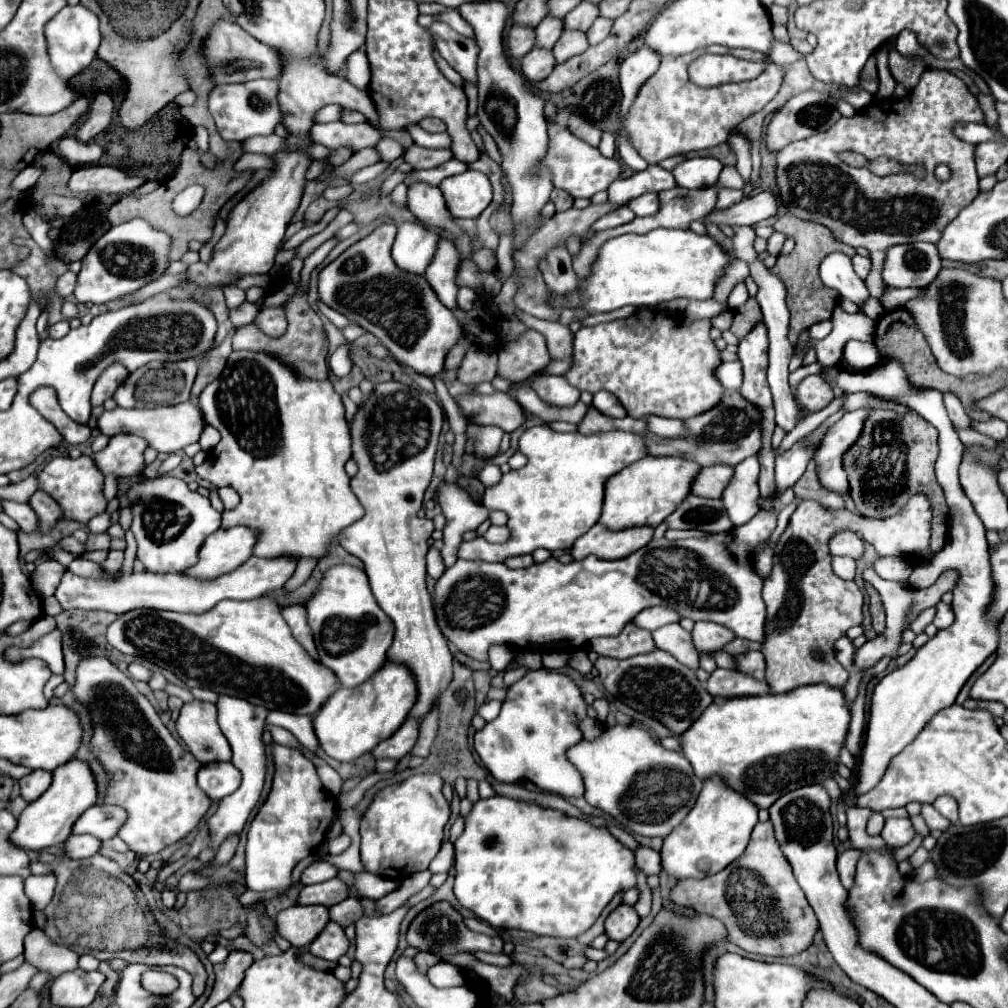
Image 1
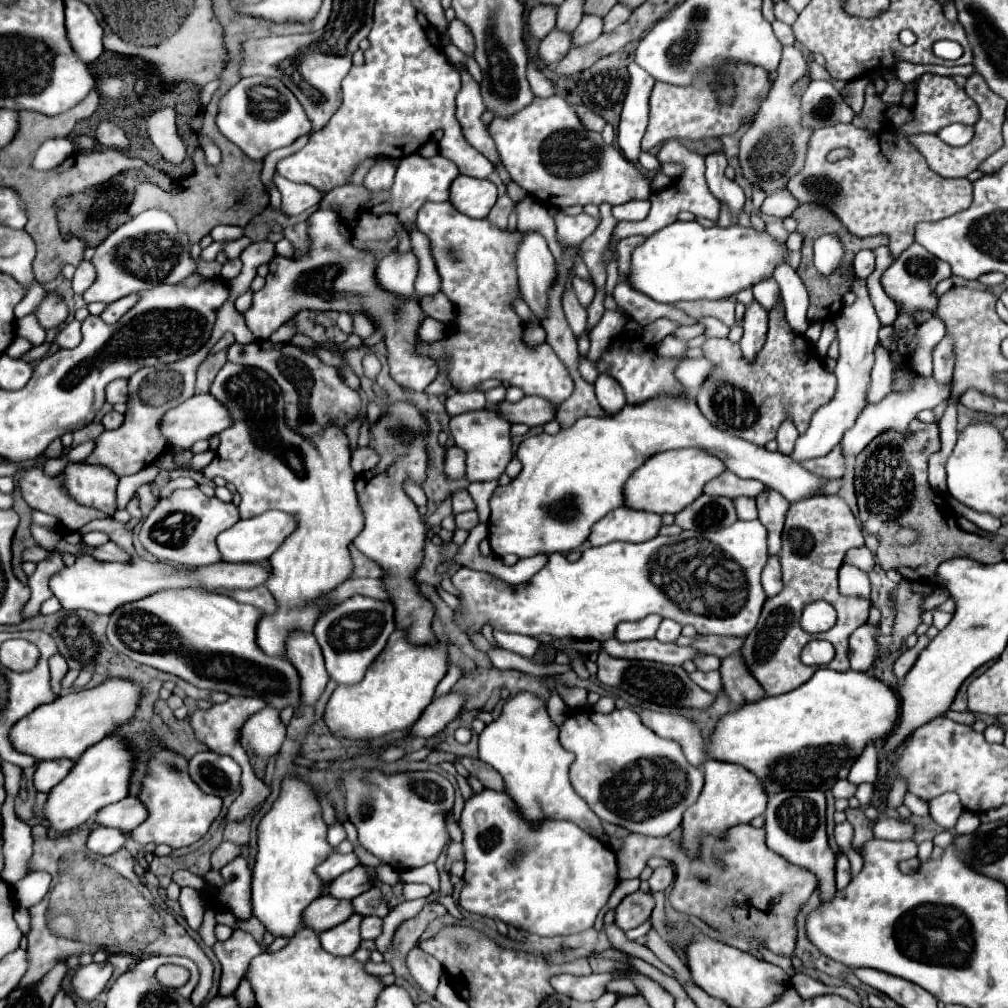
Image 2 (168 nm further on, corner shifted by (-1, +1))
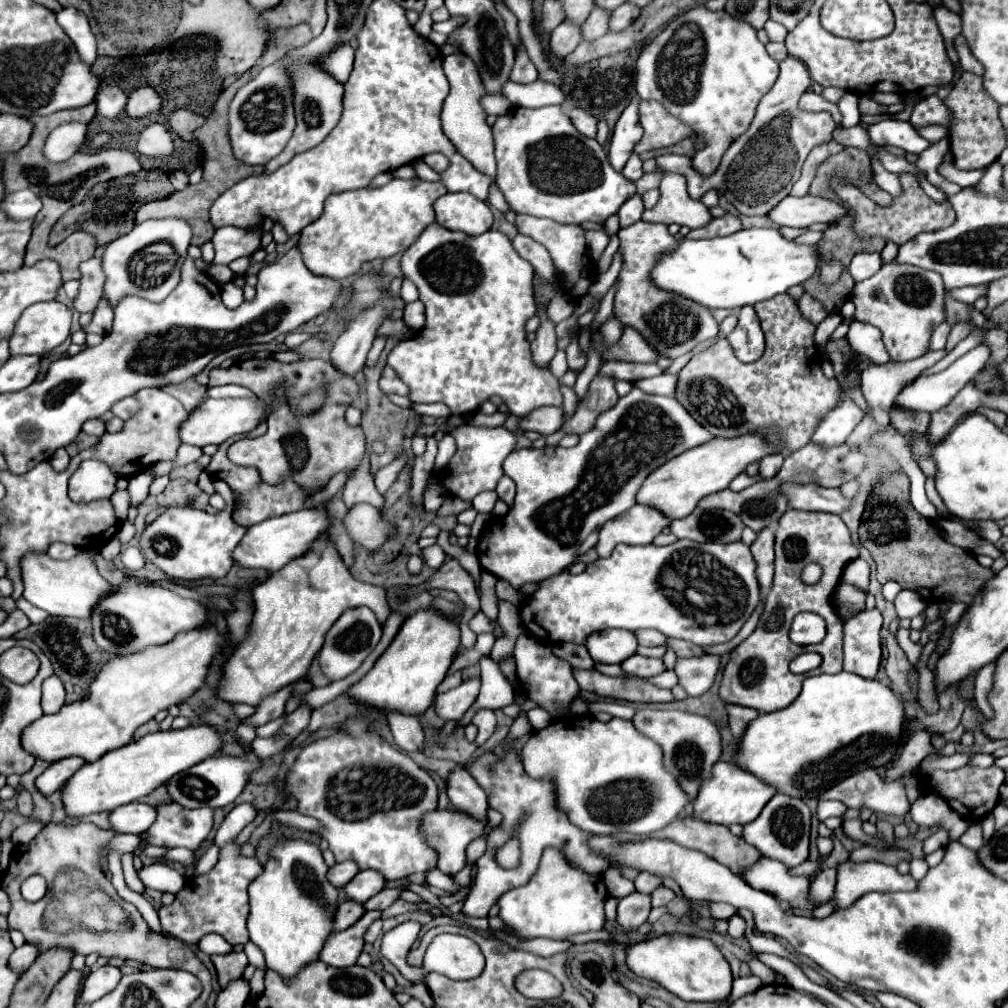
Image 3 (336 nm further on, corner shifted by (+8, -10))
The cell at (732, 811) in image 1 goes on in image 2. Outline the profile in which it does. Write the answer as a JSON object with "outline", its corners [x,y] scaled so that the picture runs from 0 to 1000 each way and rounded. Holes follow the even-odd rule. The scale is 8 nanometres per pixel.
{"outline":[[[699,754],[697,758],[697,766],[699,766],[699,780],[693,788],[693,794],[682,802],[680,810],[678,810],[678,827],[676,827],[676,841],[680,847],[686,849],[686,853],[689,853],[695,847],[695,833],[705,829],[705,831],[715,831],[719,829],[719,825],[731,817],[743,817],[749,810],[755,810],[759,806],[761,800],[761,788],[757,786],[757,780],[753,776],[751,770],[747,770],[745,766],[741,766],[739,762],[731,760],[731,758],[723,758],[723,756],[713,756],[713,754]]]}

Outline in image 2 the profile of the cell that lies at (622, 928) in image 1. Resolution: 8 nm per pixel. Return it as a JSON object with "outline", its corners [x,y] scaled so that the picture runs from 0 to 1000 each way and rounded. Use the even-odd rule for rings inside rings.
{"outline":[[[628,885],[616,893],[610,901],[610,917],[616,923],[626,923],[644,913],[650,895],[644,885]]]}

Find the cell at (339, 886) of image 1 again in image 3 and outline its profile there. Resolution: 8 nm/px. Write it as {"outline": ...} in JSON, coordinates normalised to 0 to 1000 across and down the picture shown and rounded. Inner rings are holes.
{"outline":[[[357,864],[343,880],[341,880],[341,884],[343,884],[343,888],[345,888],[345,892],[351,892],[351,894],[355,894],[355,896],[361,896],[361,894],[365,894],[369,888],[373,888],[373,886],[377,886],[379,882],[381,882],[381,876],[383,876],[383,872],[381,872],[381,868],[377,868],[377,864]]]}

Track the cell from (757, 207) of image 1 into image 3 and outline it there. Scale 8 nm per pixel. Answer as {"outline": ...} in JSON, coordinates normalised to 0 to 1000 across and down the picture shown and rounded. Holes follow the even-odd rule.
{"outline":[[[786,195],[778,197],[774,205],[764,209],[764,217],[778,225],[804,225],[808,221],[827,221],[839,215],[841,207],[835,201],[815,195]]]}

